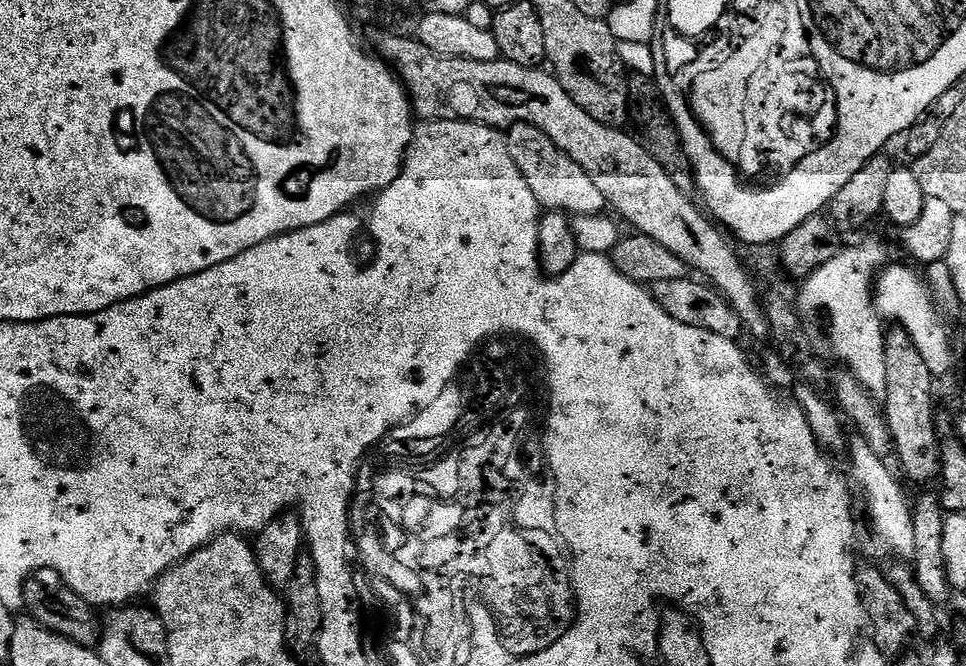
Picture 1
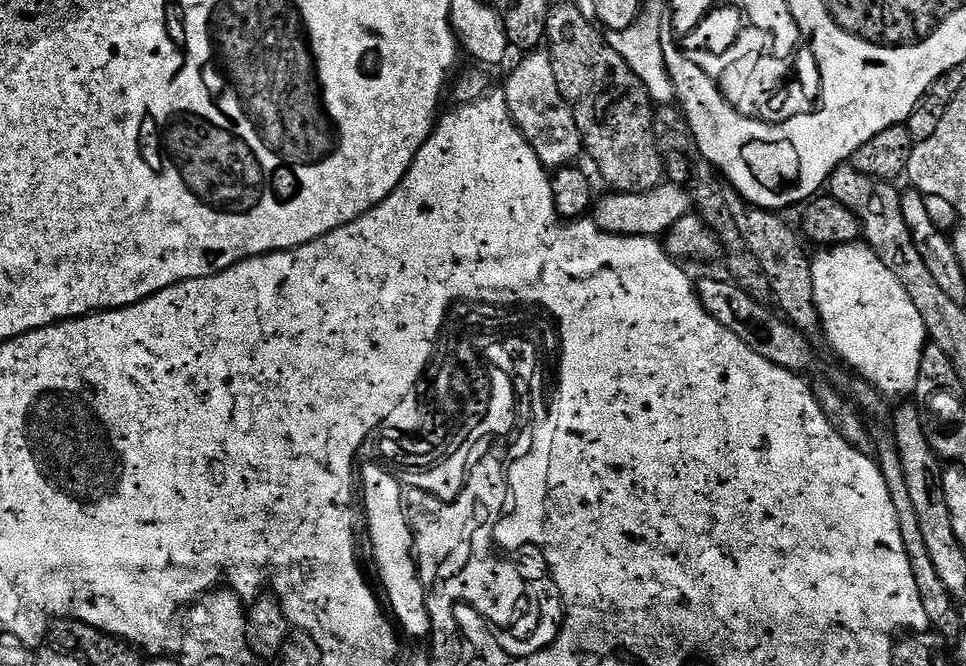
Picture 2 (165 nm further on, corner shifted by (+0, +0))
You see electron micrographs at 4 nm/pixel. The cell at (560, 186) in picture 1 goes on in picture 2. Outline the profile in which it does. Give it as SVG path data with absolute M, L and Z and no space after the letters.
M533 50L523 59L509 74L508 85L502 88L508 109L545 168L559 170L575 165L579 161L576 159L584 152L584 139L566 98L562 98L562 90L558 90L558 78L554 76L552 60L544 50Z

